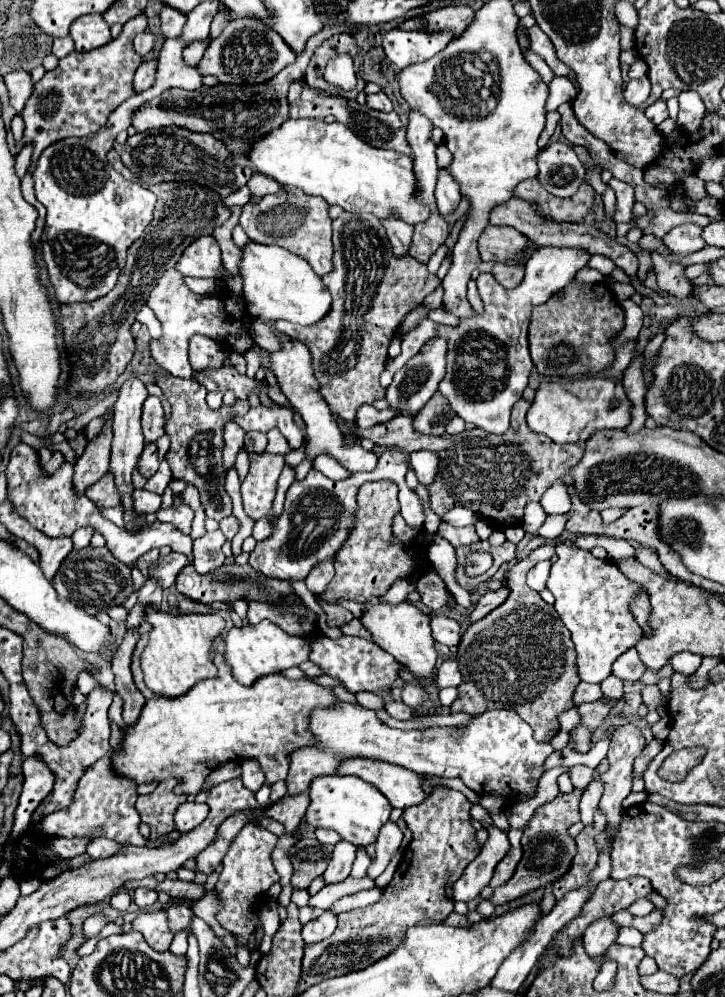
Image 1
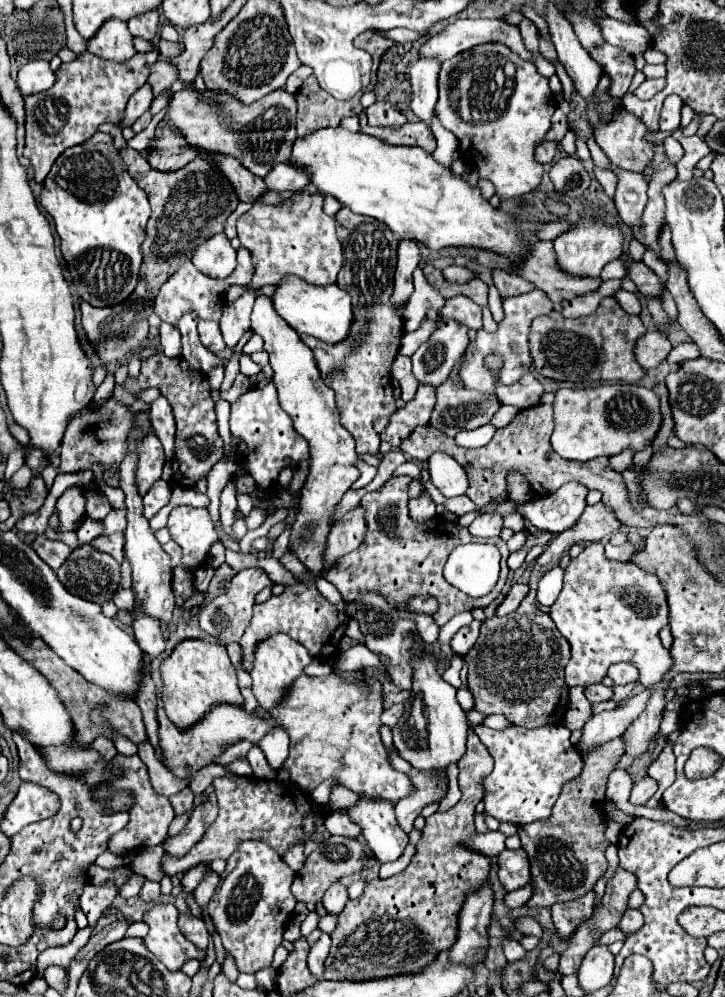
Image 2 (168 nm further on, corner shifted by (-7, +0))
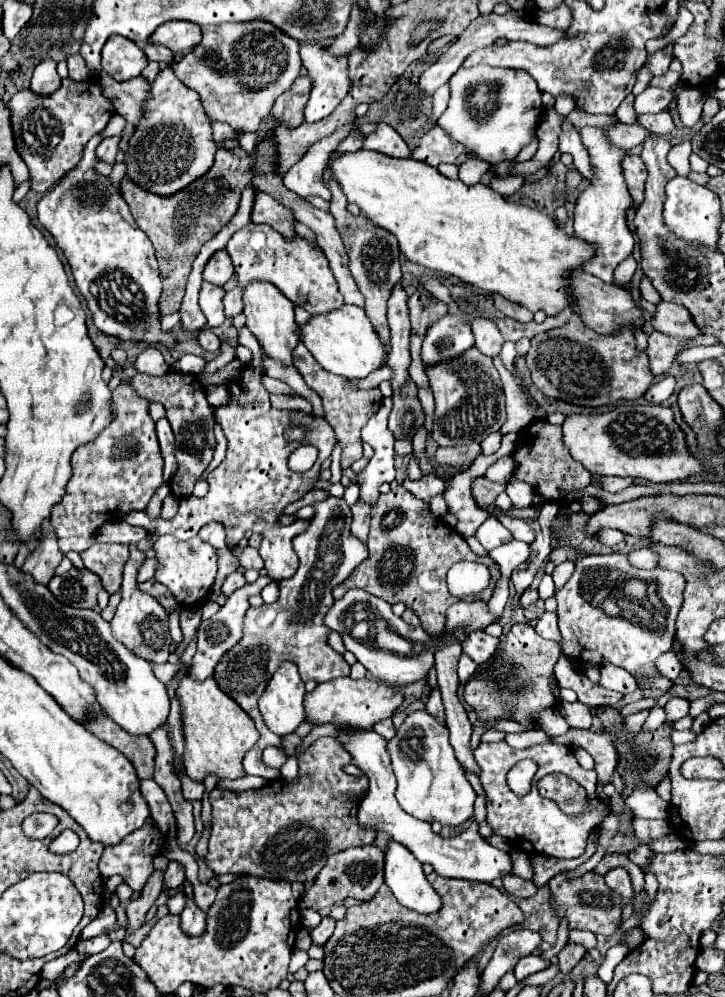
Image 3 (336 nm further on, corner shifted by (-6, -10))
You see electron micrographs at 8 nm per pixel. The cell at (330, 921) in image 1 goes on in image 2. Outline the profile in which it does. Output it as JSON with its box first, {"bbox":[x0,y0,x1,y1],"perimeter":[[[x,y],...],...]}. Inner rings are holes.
{"bbox":[308,935,330,981],"perimeter":[[[322,935],[308,953],[308,969],[318,981],[324,979],[322,973],[324,973],[324,959],[328,957],[328,949],[330,949],[330,935]]]}

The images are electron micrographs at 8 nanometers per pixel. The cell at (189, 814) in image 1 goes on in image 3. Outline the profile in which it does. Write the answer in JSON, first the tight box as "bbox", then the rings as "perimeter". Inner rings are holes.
{"bbox":[163,861,185,889],"perimeter":[[[169,861],[169,867],[165,871],[165,879],[163,881],[165,881],[167,887],[173,887],[173,889],[181,887],[183,881],[185,881],[185,869],[183,869],[183,865],[177,863],[177,861]]]}

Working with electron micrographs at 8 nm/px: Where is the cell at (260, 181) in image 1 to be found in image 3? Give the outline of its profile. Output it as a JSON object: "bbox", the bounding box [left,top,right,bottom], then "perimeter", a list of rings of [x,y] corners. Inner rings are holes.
{"bbox":[283,127,351,199],"perimeter":[[[341,127],[339,131],[335,131],[335,135],[311,145],[307,155],[283,175],[285,187],[295,191],[299,197],[311,197],[311,195],[323,199],[331,197],[329,187],[323,181],[323,169],[327,167],[327,155],[337,149],[339,141],[345,139],[349,131],[351,131],[349,127]]]}

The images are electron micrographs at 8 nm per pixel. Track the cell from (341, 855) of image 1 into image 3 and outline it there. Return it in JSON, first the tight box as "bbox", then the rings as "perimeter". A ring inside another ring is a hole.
{"bbox":[311,915,335,945],"perimeter":[[[325,915],[323,919],[321,919],[321,923],[311,931],[311,937],[313,937],[313,943],[317,943],[317,945],[325,945],[327,943],[327,939],[333,935],[333,931],[335,931],[335,919],[333,917],[329,917],[329,915]]]}

